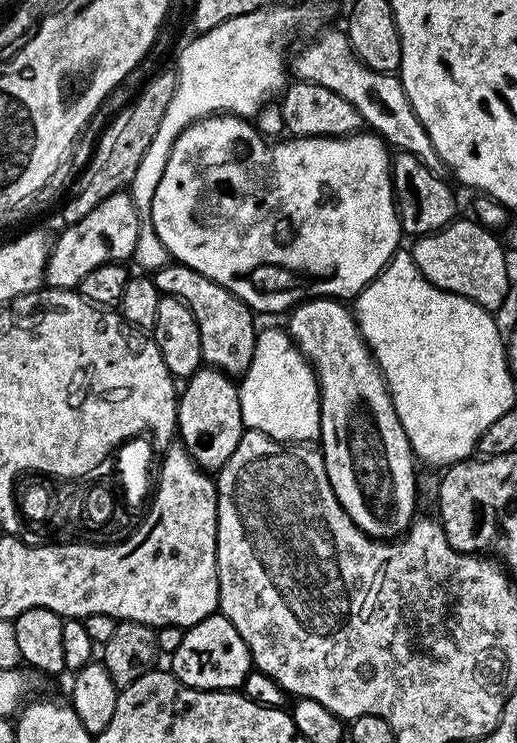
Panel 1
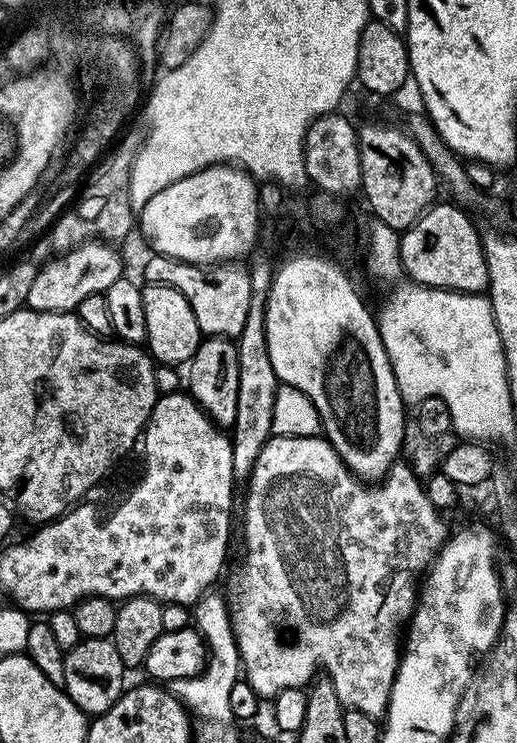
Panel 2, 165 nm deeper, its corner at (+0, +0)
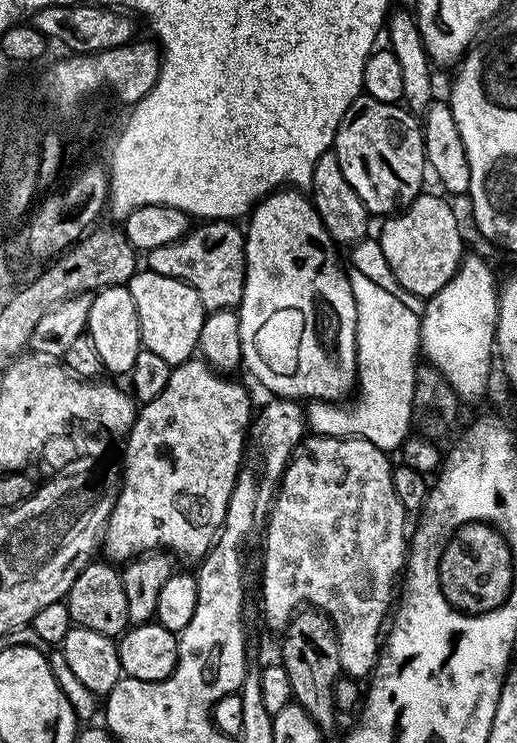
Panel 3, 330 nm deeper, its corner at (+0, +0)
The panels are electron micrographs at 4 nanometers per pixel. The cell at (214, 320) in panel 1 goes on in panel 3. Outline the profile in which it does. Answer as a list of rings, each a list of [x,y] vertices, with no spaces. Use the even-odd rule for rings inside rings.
[[[204,220],[197,224],[200,225],[189,227],[174,242],[147,249],[147,271],[178,278],[198,290],[198,298],[202,298],[202,306],[208,312],[239,309],[246,282],[245,229],[231,220]]]

